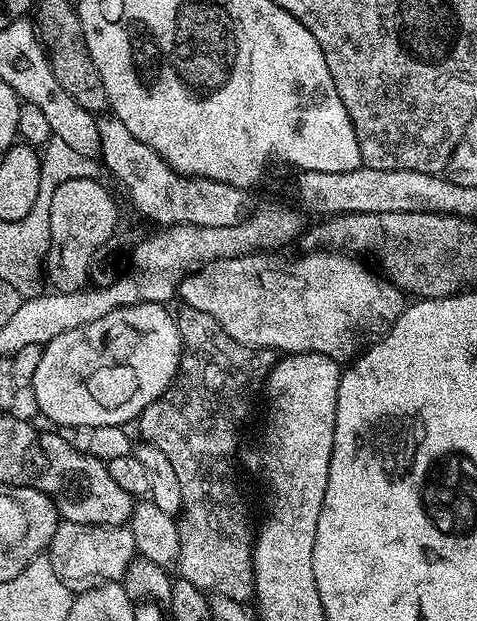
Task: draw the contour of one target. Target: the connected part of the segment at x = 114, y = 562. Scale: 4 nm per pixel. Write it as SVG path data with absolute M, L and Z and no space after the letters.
M59 523L54 537L48 545L48 559L50 565L56 570L58 577L66 584L71 585L75 593L86 592L91 586L103 582L118 582L126 575L130 561L134 559L136 549L134 537L131 536L129 527L105 528L91 524Z

